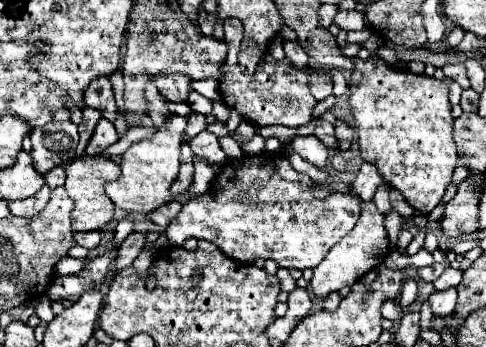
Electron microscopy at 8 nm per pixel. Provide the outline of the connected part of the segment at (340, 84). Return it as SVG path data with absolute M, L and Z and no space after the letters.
M331 70L331 80L333 80L333 96L341 96L347 90L347 80L339 70Z

